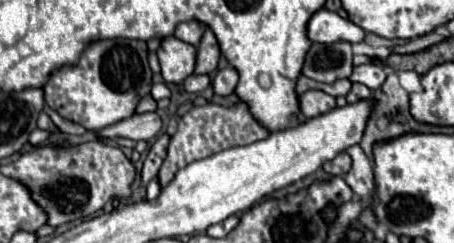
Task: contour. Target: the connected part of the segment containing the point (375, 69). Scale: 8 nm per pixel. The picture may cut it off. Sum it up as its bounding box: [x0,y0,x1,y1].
[349,63,385,91]

